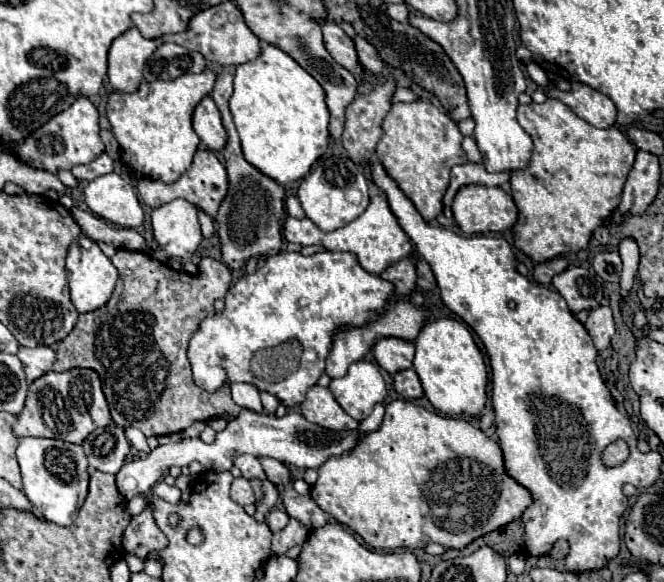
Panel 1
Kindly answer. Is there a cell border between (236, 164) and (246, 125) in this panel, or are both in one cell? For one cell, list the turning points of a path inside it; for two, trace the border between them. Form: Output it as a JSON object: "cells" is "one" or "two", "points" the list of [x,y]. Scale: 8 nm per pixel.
{"cells":"two","points":[[233,88],[233,95],[229,98],[229,110],[233,115],[233,122],[240,138],[243,156],[261,174],[273,180]]}

